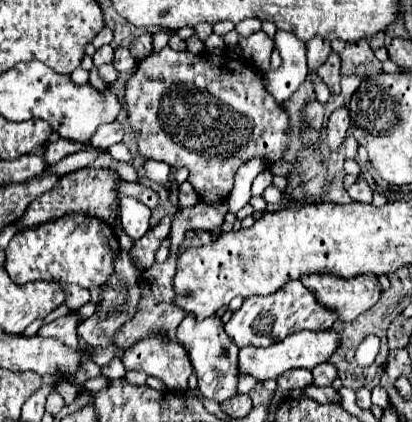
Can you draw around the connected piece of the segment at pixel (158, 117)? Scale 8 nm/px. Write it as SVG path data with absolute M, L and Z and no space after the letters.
M166 46L158 54L150 54L138 62L136 72L126 82L124 102L138 152L146 158L162 160L172 168L186 168L190 172L188 182L206 204L224 202L230 196L234 174L244 162L264 158L266 164L274 164L284 156L290 144L290 116L284 106L266 92L262 72L226 54L176 52Z

